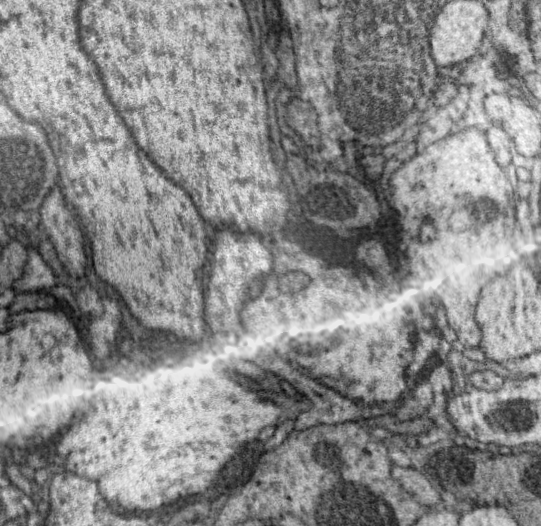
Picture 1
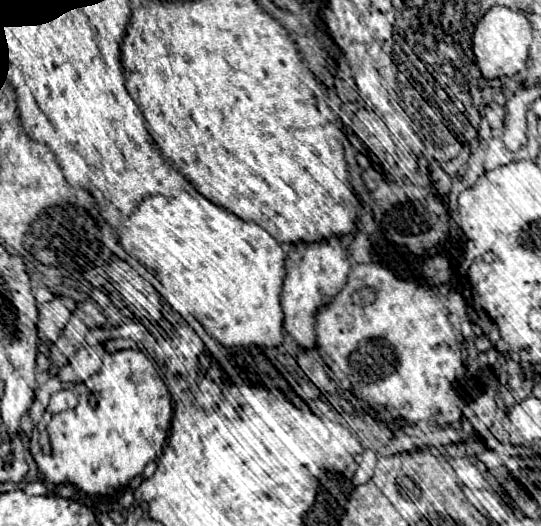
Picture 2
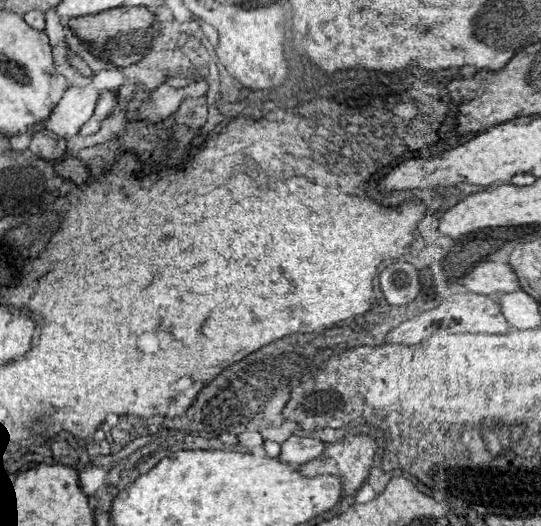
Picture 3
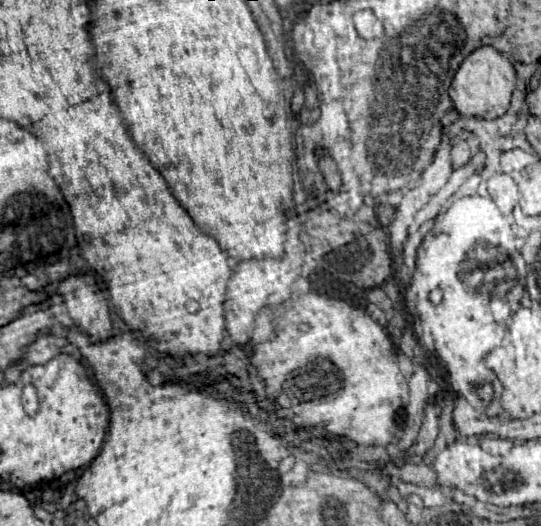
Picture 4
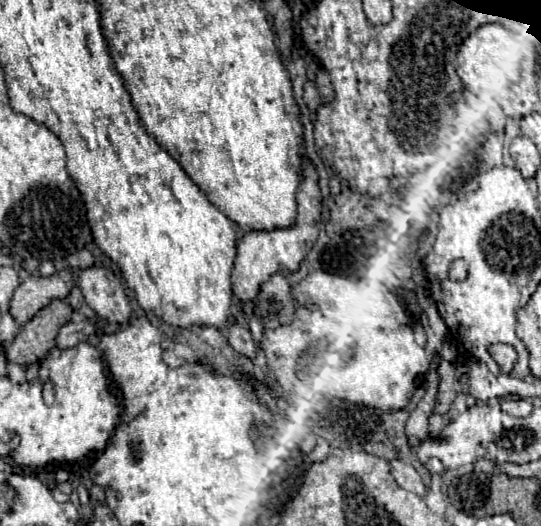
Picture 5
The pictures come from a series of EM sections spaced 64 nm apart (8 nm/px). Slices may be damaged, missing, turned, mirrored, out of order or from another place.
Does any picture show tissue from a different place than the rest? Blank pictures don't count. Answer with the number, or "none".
3

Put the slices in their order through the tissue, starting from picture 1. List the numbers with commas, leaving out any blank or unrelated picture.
1, 2, 4, 5

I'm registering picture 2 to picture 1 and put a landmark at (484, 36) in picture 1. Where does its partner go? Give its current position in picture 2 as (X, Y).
(529, 49)

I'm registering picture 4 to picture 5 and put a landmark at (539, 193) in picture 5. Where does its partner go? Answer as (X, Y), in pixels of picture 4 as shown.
(514, 226)

